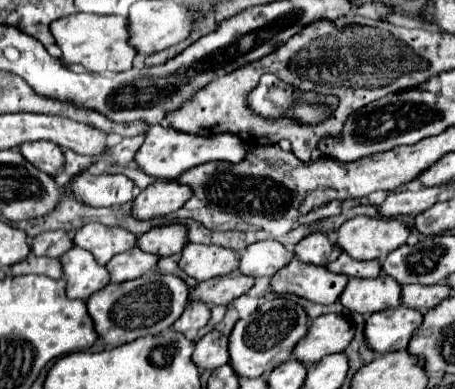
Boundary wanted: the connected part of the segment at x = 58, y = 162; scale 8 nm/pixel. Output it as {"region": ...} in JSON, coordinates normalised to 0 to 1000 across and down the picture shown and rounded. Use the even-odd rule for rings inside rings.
{"region":[[[57,365],[44,375],[48,401],[84,437],[127,452],[141,437],[141,386],[119,365]]]}

